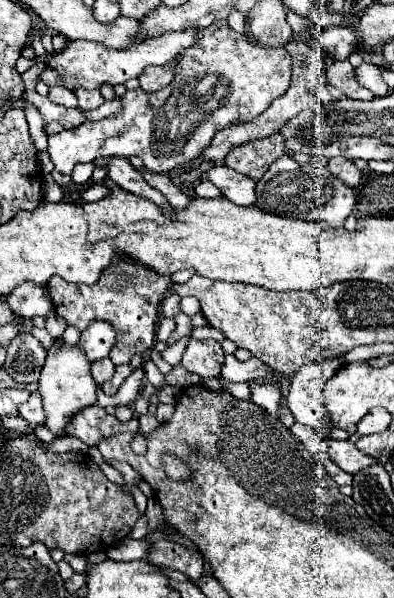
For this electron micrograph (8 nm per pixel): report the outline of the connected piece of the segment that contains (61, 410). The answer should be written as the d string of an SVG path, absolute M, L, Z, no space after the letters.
M55 339L55 343L51 347L47 347L45 365L43 365L41 377L39 377L39 393L43 397L43 407L45 407L45 415L47 415L45 425L53 433L65 431L67 419L71 419L71 415L75 415L83 407L95 405L97 385L91 379L89 367L91 367L91 363L87 361L87 357L79 345L65 345L63 339Z

